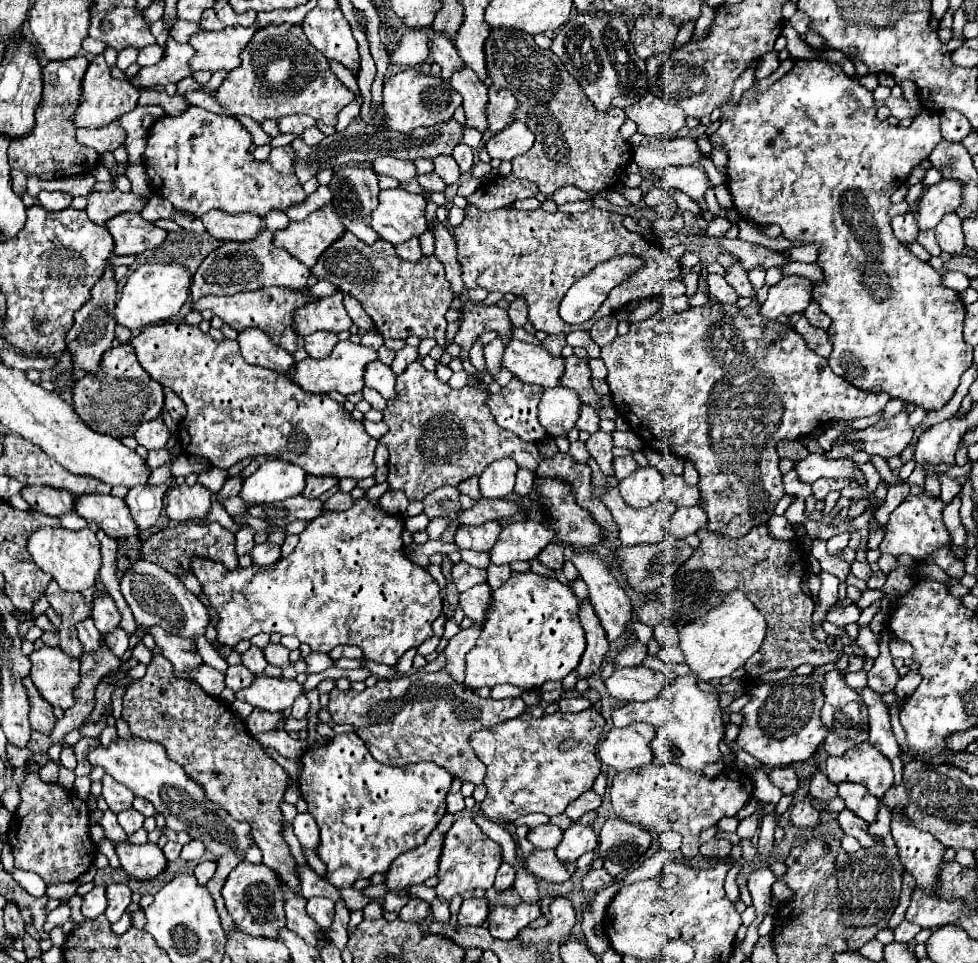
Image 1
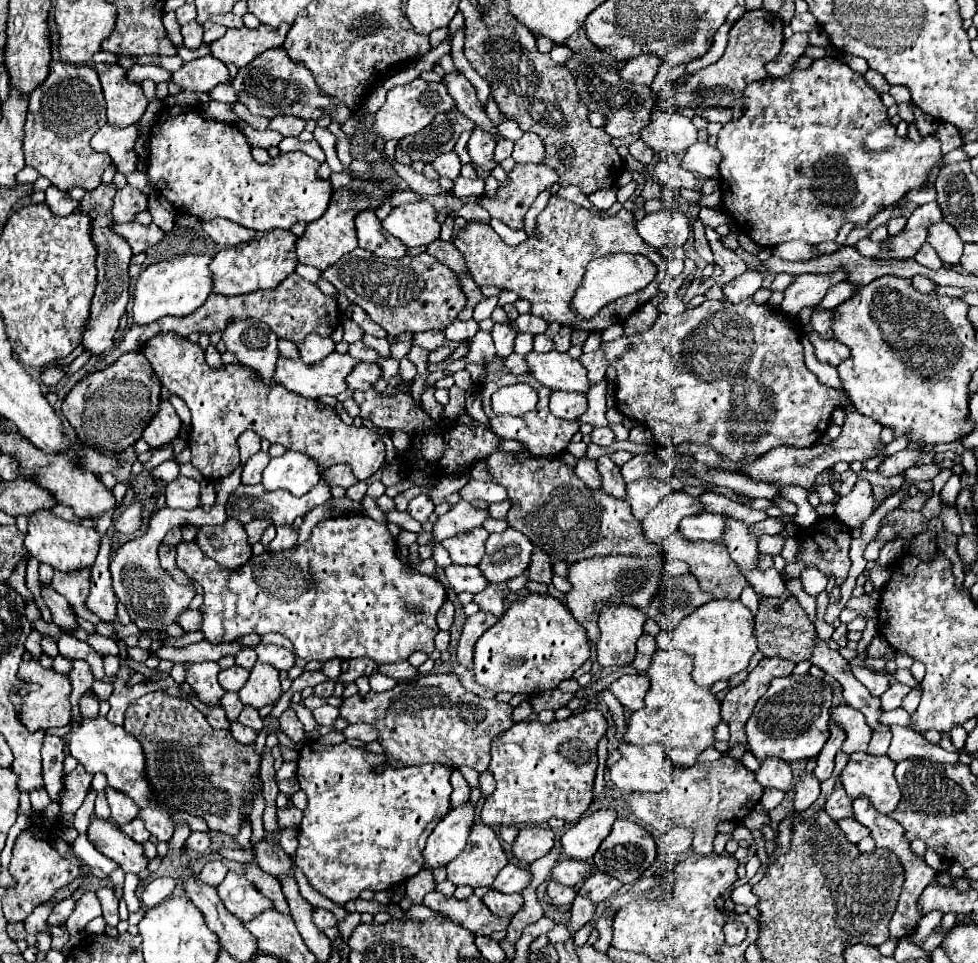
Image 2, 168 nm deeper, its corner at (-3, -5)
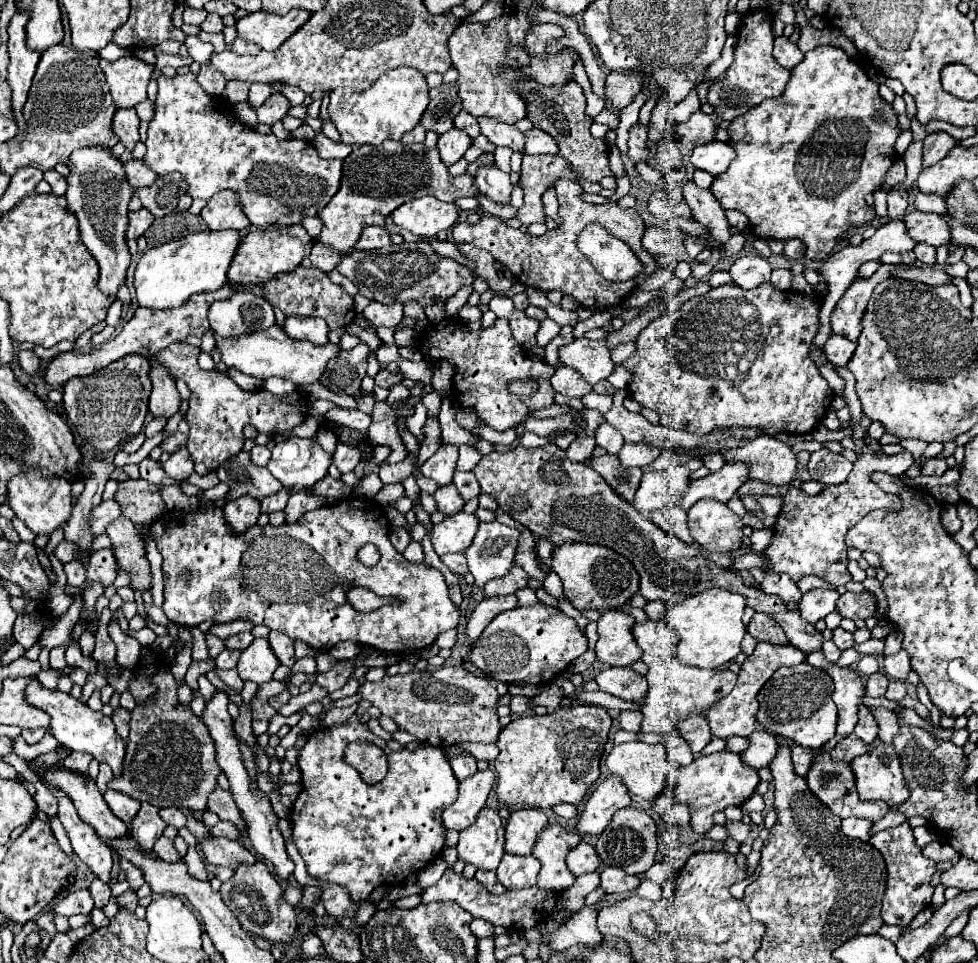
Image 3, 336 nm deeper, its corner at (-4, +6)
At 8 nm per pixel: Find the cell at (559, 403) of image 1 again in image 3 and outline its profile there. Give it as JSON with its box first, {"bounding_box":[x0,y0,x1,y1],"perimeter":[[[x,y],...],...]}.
{"bounding_box":[550,367,592,399],"perimeter":[[[558,367],[550,383],[556,393],[574,397],[574,399],[580,399],[592,391],[592,385],[588,381],[584,381],[580,377],[580,373],[576,373],[574,369],[568,369],[568,367]]]}

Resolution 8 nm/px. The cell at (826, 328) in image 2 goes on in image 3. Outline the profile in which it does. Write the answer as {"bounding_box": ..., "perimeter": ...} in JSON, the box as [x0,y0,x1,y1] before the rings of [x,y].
{"bounding_box":[830,263,914,341],"perimeter":[[[882,263],[880,269],[868,277],[868,279],[856,279],[848,291],[840,297],[840,301],[836,303],[832,315],[830,315],[830,325],[832,325],[832,333],[838,333],[838,335],[844,335],[852,341],[858,339],[860,335],[860,329],[862,329],[862,315],[864,315],[864,309],[866,309],[866,303],[868,303],[868,297],[872,295],[872,289],[888,279],[892,275],[894,269],[910,269],[914,265],[888,265],[888,263]]]}

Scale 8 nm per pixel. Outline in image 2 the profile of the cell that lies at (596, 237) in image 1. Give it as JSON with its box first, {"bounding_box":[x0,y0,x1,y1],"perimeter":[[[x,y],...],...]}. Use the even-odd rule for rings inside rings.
{"bounding_box":[453,194,667,332],"perimeter":[[[553,194],[549,198],[549,204],[537,218],[537,236],[527,238],[523,244],[507,246],[489,224],[477,224],[477,222],[469,222],[465,230],[459,230],[459,234],[453,238],[453,244],[465,256],[465,262],[471,270],[471,278],[477,282],[477,286],[499,286],[503,290],[513,290],[519,298],[531,302],[531,312],[535,316],[545,318],[549,324],[559,322],[561,326],[569,324],[575,330],[603,332],[611,324],[623,324],[637,308],[641,308],[647,300],[657,296],[659,284],[667,276],[665,258],[661,256],[659,250],[647,246],[639,238],[635,224],[637,224],[635,216],[627,208],[619,210],[613,216],[601,218]],[[615,252],[645,254],[657,268],[653,282],[641,292],[605,304],[603,310],[599,310],[591,320],[579,320],[579,316],[571,312],[571,300],[581,284],[587,262]]]}

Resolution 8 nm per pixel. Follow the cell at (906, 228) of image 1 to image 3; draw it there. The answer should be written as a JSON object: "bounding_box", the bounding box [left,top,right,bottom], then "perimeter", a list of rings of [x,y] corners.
{"bounding_box":[888,195,906,219],"perimeter":[[[888,195],[888,217],[890,219],[900,219],[906,213],[906,195]]]}

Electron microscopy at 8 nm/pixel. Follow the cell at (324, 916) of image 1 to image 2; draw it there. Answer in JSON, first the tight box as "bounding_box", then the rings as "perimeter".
{"bounding_box":[315,908,337,930],"perimeter":[[[315,908],[315,926],[319,926],[319,930],[333,928],[333,926],[337,926],[337,916],[333,912],[329,912],[329,910]]]}

